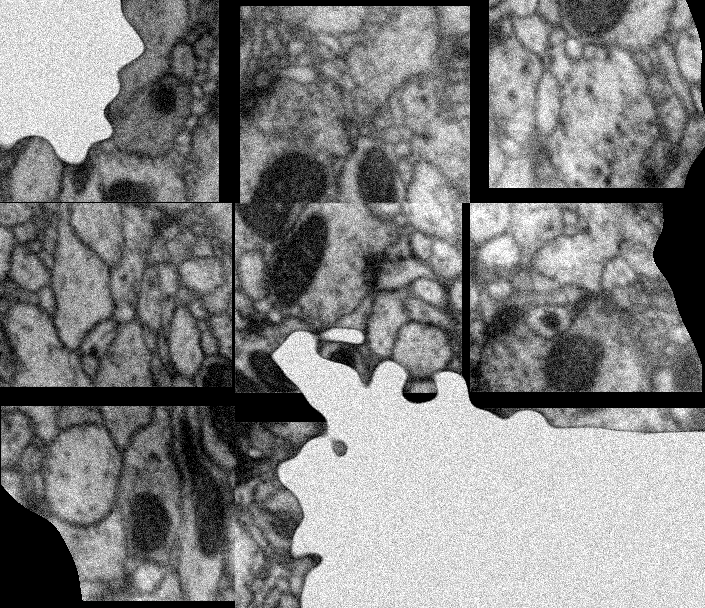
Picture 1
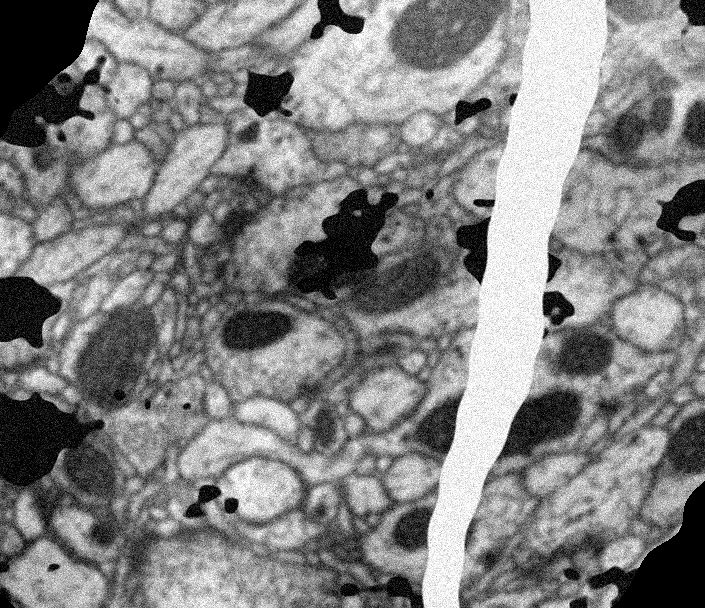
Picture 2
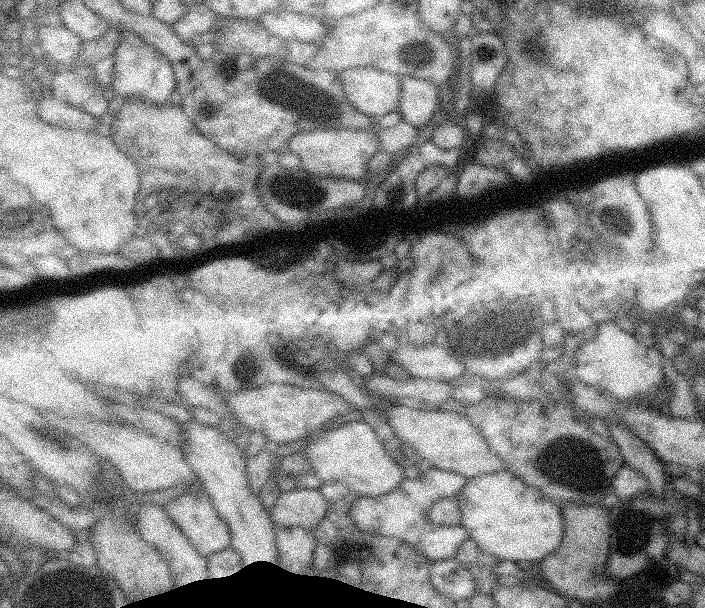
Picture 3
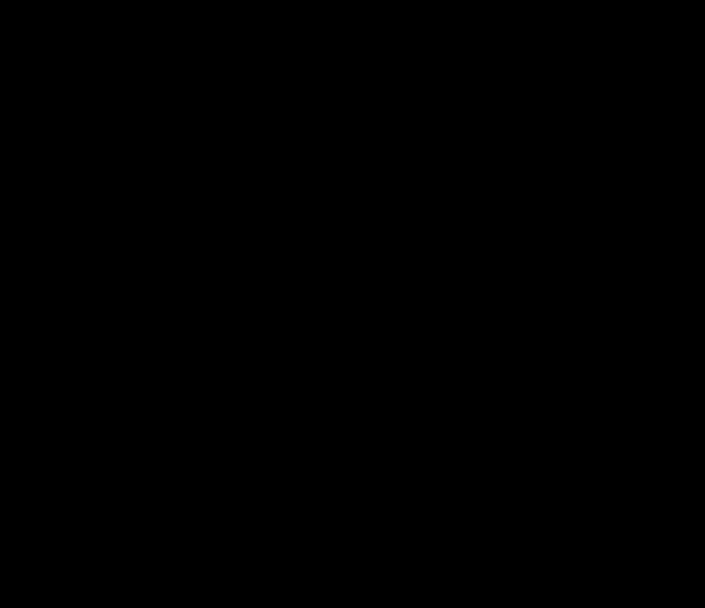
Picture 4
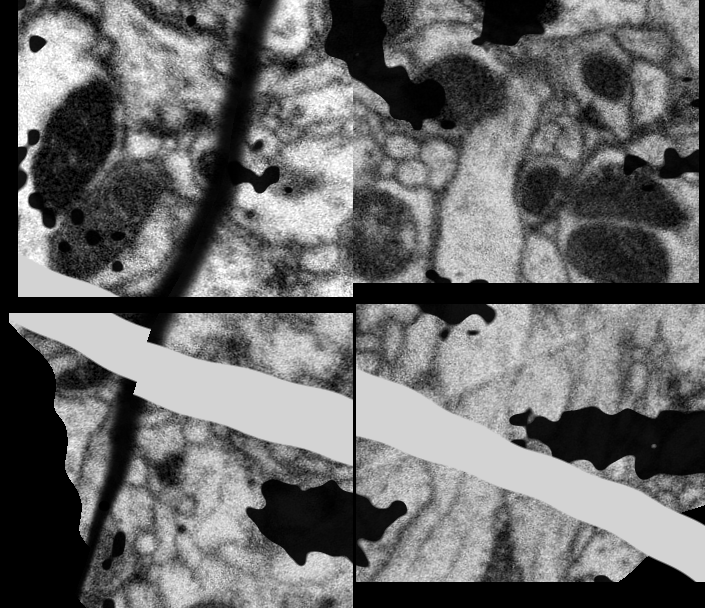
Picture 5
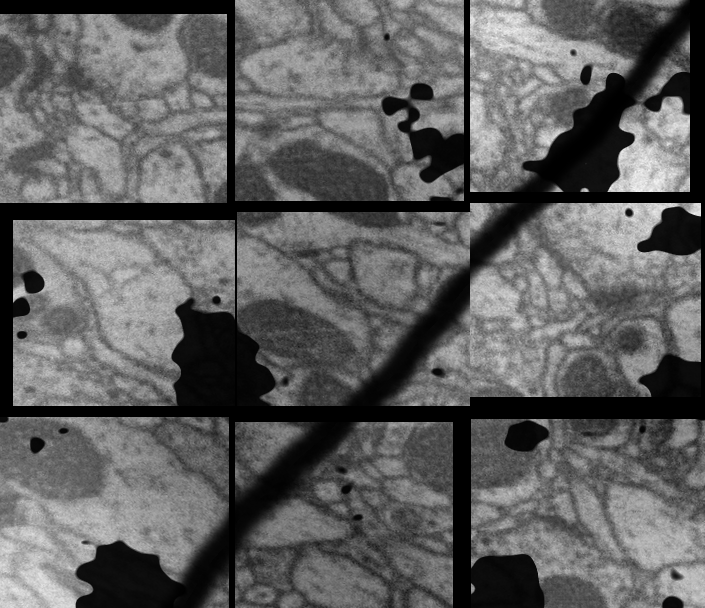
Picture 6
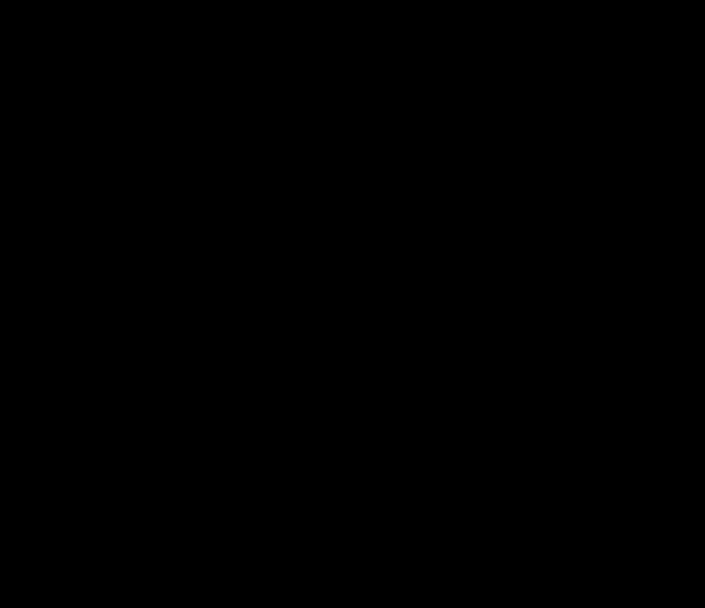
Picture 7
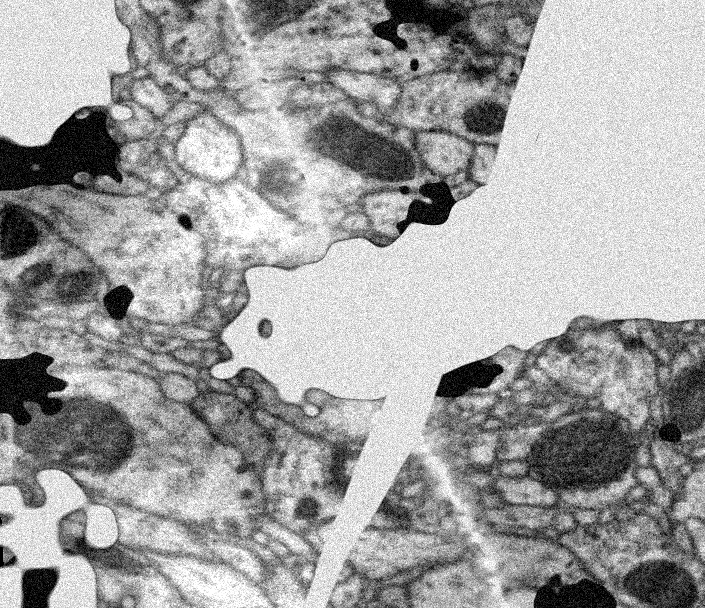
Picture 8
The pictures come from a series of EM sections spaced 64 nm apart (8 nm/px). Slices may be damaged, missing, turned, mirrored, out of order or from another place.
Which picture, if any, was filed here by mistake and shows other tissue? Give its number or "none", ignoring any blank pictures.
5

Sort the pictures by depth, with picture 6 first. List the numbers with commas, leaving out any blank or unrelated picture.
6, 2, 8, 3, 1

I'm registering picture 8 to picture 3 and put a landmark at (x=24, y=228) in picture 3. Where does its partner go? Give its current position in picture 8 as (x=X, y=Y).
(x=81, y=292)

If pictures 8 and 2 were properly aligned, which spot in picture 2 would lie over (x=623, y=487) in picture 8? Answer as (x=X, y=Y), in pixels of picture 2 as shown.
(x=67, y=361)

